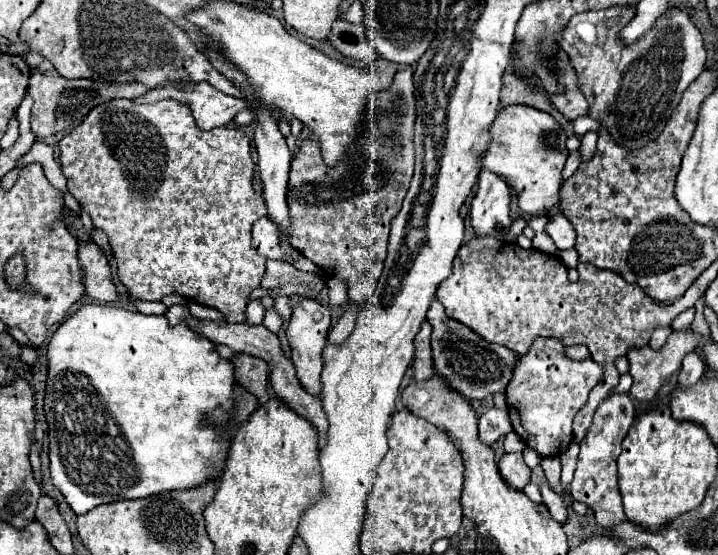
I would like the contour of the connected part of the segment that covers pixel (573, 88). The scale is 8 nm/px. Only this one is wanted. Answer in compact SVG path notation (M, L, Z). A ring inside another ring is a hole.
M564 51L558 53L558 67L560 67L562 73L564 73L564 81L562 81L562 83L566 85L566 91L564 91L562 95L552 95L550 101L554 103L554 107L556 107L568 121L572 121L572 119L576 119L576 117L580 117L580 115L586 115L588 103L586 103L584 95L580 93L580 89L578 89L578 85L576 85L576 73L574 73L574 69L570 67L568 55L566 55Z

